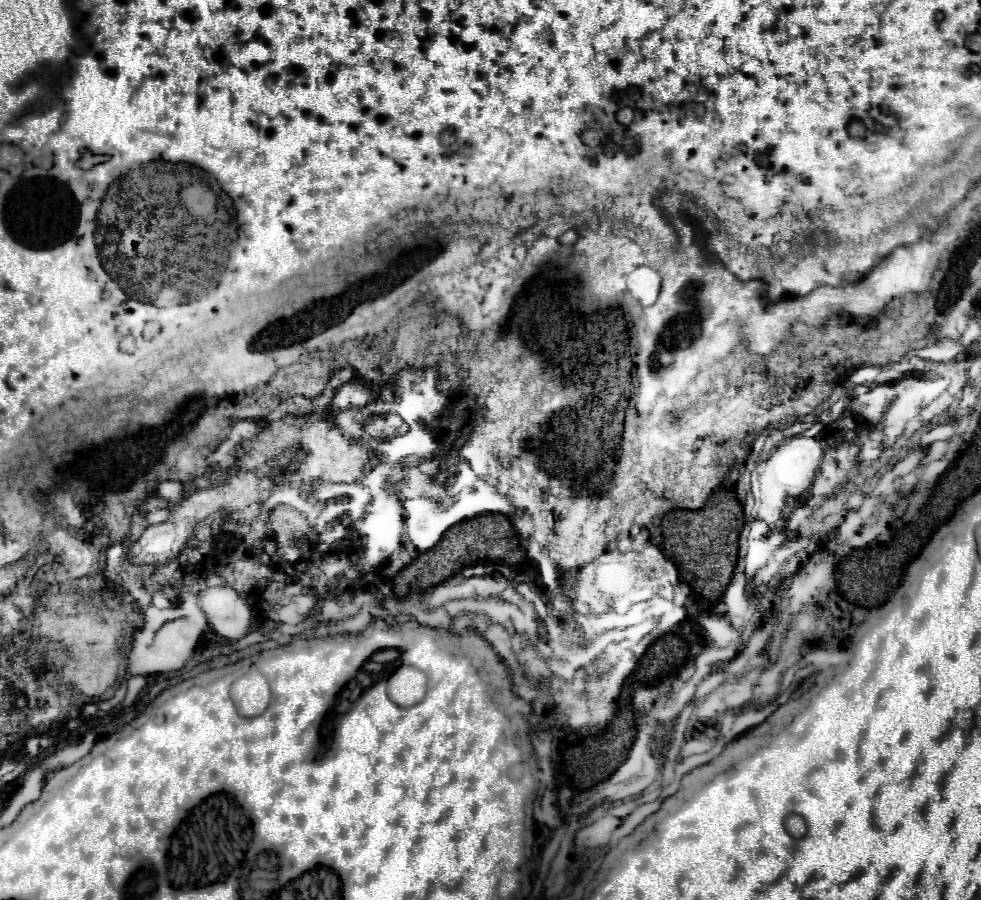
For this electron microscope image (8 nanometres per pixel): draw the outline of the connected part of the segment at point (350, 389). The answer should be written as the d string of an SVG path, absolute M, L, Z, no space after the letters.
M358 380L348 382L344 388L338 390L334 396L334 408L336 410L346 410L346 408L362 408L368 402L372 402L372 388L368 384L362 384Z

